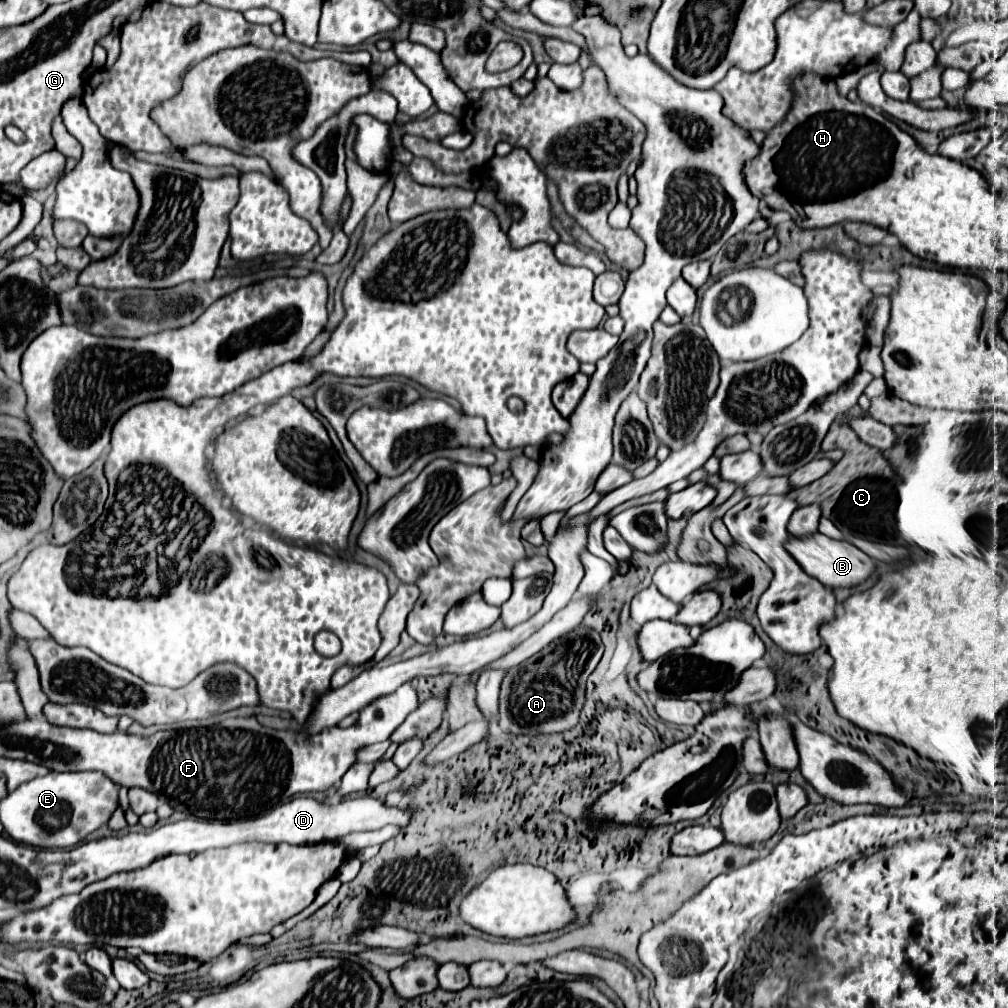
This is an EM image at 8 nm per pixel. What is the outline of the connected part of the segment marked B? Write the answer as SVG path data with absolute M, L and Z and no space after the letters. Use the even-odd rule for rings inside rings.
M820 532L808 538L790 538L786 548L796 558L796 562L804 568L806 574L820 580L828 588L854 588L866 582L876 570L876 562L868 554L864 554L860 548L844 540L832 540Z

